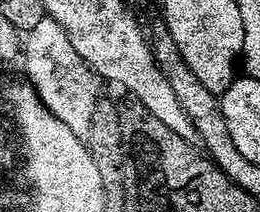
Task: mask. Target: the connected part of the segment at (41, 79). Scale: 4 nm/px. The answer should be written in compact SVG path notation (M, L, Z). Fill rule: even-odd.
M44 17L34 24L22 38L22 63L27 81L38 92L42 104L56 116L70 132L86 136L90 132L90 115L94 112L94 104L101 101L101 79L74 52L74 44L70 44L70 36L66 36L66 28L58 24L58 20Z

